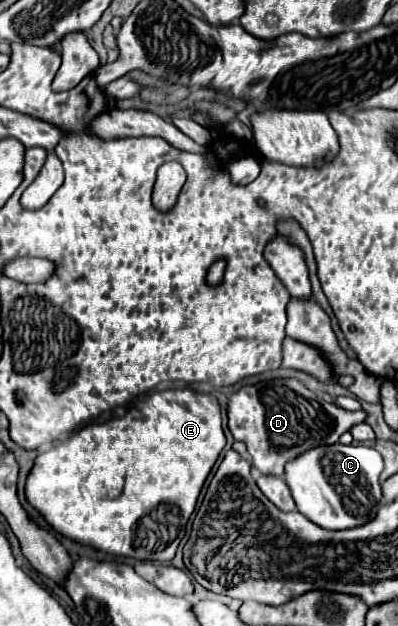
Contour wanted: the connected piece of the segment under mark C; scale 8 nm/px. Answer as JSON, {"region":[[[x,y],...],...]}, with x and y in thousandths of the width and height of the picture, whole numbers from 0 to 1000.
{"region":[[[859,711],[789,714],[789,720],[764,720],[749,733],[719,740],[714,768],[744,800],[744,813],[769,823],[784,835],[809,845],[879,845],[935,829],[960,804],[955,788],[955,756],[960,727],[920,711]]]}

